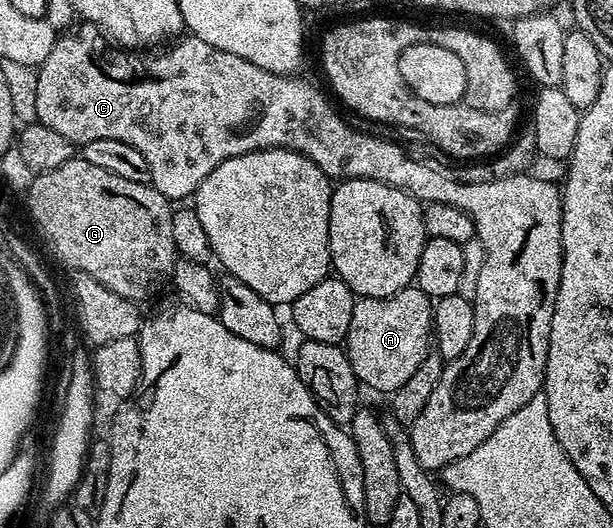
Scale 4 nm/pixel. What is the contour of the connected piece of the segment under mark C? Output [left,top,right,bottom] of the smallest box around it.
[35,23,563,471]

